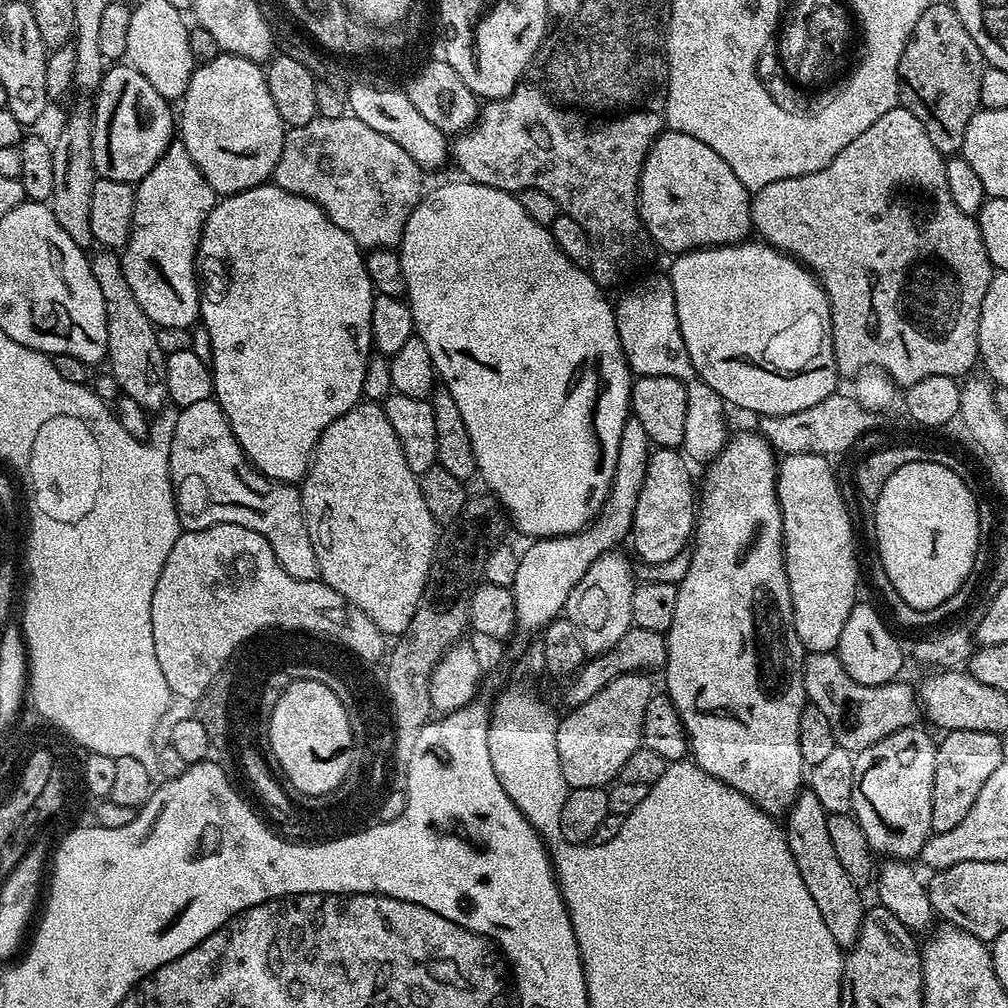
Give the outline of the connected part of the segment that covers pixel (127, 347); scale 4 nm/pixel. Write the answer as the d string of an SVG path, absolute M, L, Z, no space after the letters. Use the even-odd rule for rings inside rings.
M100 250L97 256L91 257L91 261L94 279L97 280L102 298L106 302L106 364L112 367L112 376L123 395L134 398L134 402L138 402L138 406L145 410L162 409L168 400L164 365L166 354L162 346L158 346L157 327L150 318L146 318L146 310L138 306L138 298L134 298L130 282L126 282L120 256L112 250Z

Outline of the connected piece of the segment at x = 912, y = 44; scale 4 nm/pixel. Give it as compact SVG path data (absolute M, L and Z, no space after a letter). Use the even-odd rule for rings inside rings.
M934 2L918 18L918 26L908 35L902 58L898 62L900 100L926 126L926 135L945 158L959 153L964 146L966 126L980 108L978 90L986 67L984 55L970 38L962 18L951 3Z

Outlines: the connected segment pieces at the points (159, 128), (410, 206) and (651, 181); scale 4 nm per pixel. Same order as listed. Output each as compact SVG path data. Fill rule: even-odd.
M116 62L105 71L102 82L98 91L94 96L94 119L92 122L92 149L94 150L94 166L96 167L97 177L106 180L117 180L118 182L126 182L135 185L146 174L150 174L150 170L160 159L164 157L164 151L168 149L168 145L174 140L174 108L169 101L162 98L162 94L158 94L158 90L154 90L154 86L150 86L150 82L146 82L146 78L142 78L142 74L138 74L138 70L127 62Z
M351 114L342 118L317 116L306 122L306 126L288 128L278 166L272 172L272 180L279 188L317 204L332 219L334 226L342 226L342 230L354 238L361 250L392 250L399 245L410 214L414 214L425 195L424 176L418 162L414 162L398 142L390 142L386 134L370 130L366 122Z
M665 130L660 133L644 163L644 169L640 175L640 217L644 223L644 231L664 252L672 252L671 254L687 254L695 252L697 248L710 248L713 246L736 246L741 243L740 240L747 232L753 231L752 226L752 201L750 193L746 186L742 186L742 182L738 182L738 177L734 175L734 170L730 170L730 166L726 166L726 162L718 154L714 154L714 150L710 150L710 146L706 146L706 142L698 142L698 138L690 138L690 134L682 134L681 132L673 132Z

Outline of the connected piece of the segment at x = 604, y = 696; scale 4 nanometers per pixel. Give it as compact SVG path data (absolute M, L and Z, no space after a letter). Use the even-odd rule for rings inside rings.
M648 674L619 675L608 685L604 686L598 694L594 694L588 702L573 707L568 717L563 717L558 726L558 762L562 766L562 778L567 782L569 789L605 787L617 779L626 766L626 758L634 754L634 750L642 747L644 738L644 719L646 706L654 694L652 676Z

